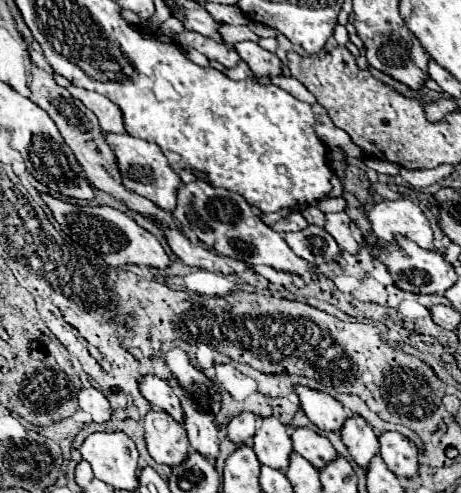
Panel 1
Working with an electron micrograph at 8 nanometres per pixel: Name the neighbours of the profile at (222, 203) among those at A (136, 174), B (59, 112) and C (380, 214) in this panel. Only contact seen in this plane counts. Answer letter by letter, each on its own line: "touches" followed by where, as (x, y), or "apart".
A: touches (176, 197)
B: touches (175, 219)
C: apart

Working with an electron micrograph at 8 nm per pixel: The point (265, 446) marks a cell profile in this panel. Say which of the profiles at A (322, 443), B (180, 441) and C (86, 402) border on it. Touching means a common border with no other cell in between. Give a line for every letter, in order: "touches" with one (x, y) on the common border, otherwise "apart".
A: touches (290, 438)
B: apart
C: apart

